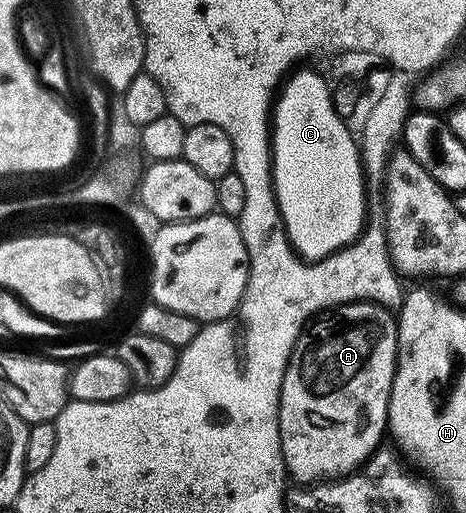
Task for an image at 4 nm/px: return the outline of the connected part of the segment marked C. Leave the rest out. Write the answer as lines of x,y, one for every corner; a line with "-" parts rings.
300,69
283,81
272,106
271,172
275,199
292,250
300,258
317,263
361,236
367,218
367,180
358,141
337,108
330,84
315,71

